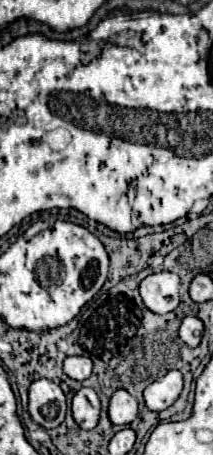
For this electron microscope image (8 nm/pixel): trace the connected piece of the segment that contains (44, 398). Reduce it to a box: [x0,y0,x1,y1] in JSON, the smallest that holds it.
[29,379,67,429]

